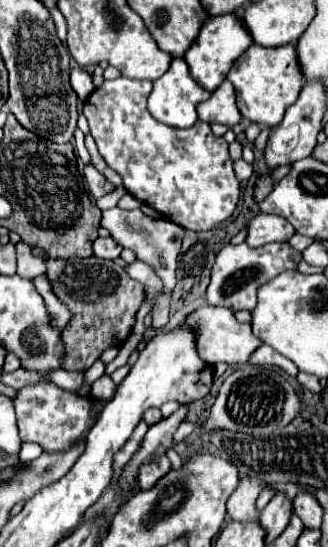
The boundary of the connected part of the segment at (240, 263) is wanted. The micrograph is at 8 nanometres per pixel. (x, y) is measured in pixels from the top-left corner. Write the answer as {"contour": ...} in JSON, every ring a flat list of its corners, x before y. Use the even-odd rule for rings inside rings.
{"contour":[[272,242,260,248,250,248,246,244,228,244,224,246,214,262,212,268,212,280,206,292,210,306,226,306,230,310,254,310,256,308,256,292,260,286,268,284,272,278,276,278,284,270,294,270,302,262,302,254,294,250,286,242]]}

